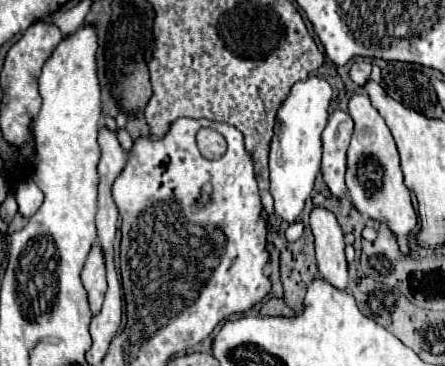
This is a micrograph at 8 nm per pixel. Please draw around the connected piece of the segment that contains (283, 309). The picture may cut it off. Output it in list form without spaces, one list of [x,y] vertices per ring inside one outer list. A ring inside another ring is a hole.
[[[270,298],[262,310],[260,310],[262,316],[294,316],[294,312],[284,304],[284,300],[278,300],[278,298]]]

